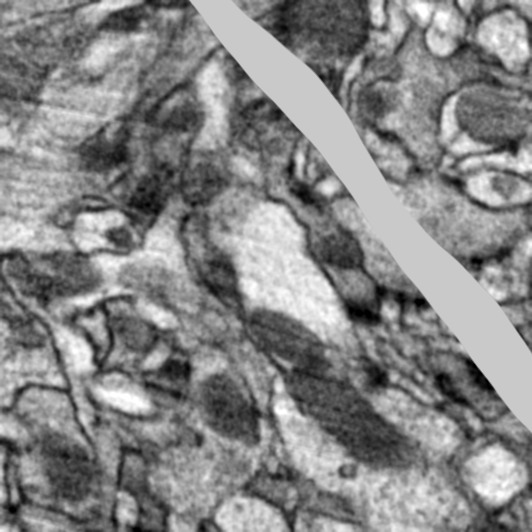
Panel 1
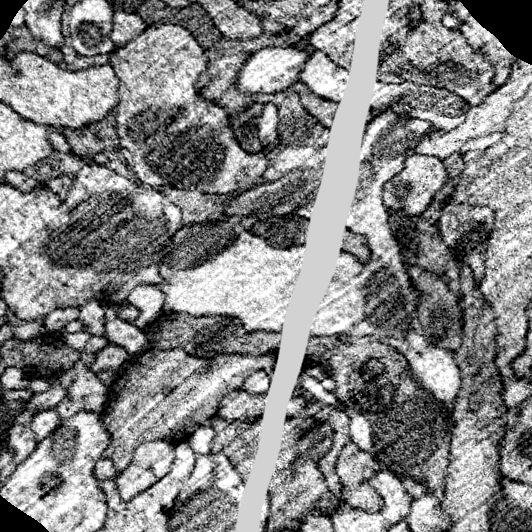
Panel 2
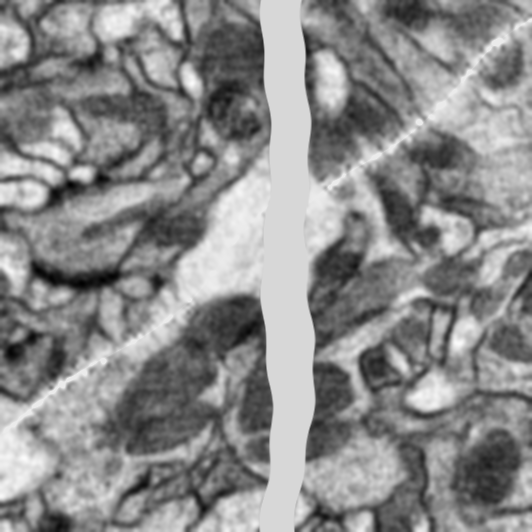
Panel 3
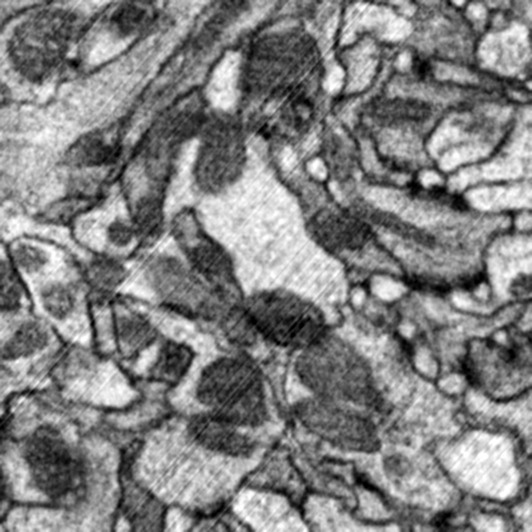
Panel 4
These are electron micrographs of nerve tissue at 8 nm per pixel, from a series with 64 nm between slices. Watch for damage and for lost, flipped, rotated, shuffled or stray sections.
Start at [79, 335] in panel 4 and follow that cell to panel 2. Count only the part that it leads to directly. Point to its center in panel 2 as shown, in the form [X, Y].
[444, 111]

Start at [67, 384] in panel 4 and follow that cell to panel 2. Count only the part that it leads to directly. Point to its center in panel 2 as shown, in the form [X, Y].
[272, 70]

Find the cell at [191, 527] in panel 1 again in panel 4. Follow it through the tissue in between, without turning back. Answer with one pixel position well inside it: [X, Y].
[175, 526]

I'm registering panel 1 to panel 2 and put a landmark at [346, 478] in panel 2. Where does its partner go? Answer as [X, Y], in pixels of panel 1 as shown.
[391, 47]

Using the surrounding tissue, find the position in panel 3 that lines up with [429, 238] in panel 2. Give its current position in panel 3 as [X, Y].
[406, 181]

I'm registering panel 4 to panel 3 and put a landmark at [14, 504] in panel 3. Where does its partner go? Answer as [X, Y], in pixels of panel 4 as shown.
[490, 501]

